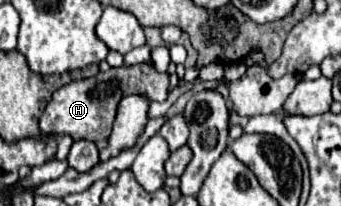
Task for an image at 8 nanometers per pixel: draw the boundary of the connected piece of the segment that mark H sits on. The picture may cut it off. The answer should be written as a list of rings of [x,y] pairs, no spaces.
[[[138,63],[130,67],[128,65],[114,67],[90,79],[72,81],[54,91],[50,103],[46,105],[40,117],[40,131],[70,135],[74,141],[86,139],[96,143],[100,139],[108,139],[116,115],[116,101],[120,101],[120,97],[128,93],[144,93],[150,97],[150,101],[162,103],[168,97],[168,73],[158,73],[150,63]]]

